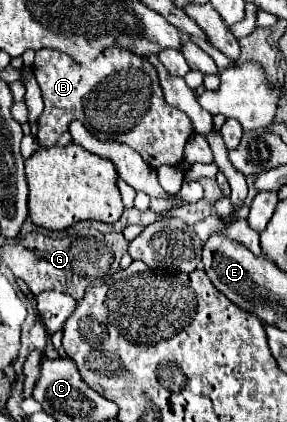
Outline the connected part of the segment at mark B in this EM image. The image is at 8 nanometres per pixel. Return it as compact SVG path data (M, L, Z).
M111 48L103 50L93 62L79 64L75 62L69 54L63 54L59 50L37 50L35 54L35 64L33 64L33 74L39 82L45 110L39 116L39 134L37 142L41 146L67 146L73 142L69 133L69 124L71 120L81 120L87 130L91 130L99 140L117 140L133 150L137 150L143 160L151 168L159 168L163 164L177 166L183 160L183 148L187 140L195 134L195 128L191 126L191 120L187 114L183 114L179 108L169 106L163 100L163 92L159 86L159 78L155 68L147 62L147 58L139 58L127 50Z

